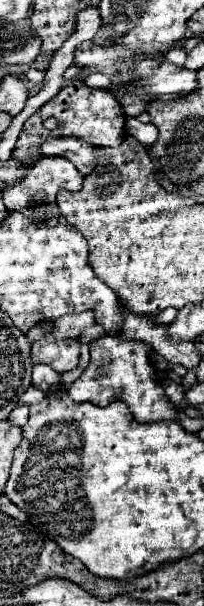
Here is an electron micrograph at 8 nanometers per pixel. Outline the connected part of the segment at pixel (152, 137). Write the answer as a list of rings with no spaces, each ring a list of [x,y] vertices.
[[[130,117],[130,119],[126,121],[126,127],[128,127],[128,133],[130,133],[132,137],[136,137],[142,145],[150,147],[150,145],[156,143],[158,131],[156,131],[156,127],[154,127],[152,123],[140,123],[136,117]]]

